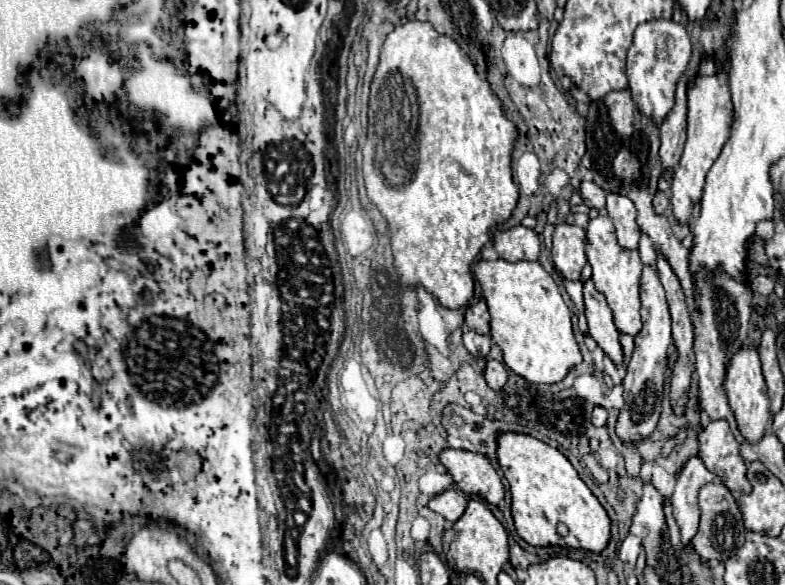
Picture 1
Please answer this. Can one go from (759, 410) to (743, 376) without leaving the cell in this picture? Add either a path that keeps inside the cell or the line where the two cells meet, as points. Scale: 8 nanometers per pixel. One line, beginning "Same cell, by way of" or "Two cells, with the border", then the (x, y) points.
Same cell, by way of (762, 407), (749, 388)

